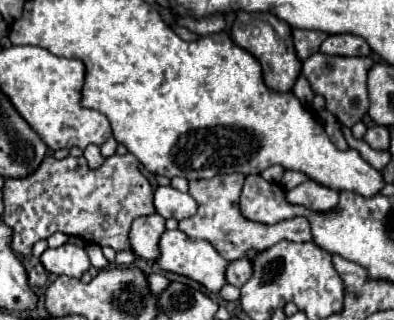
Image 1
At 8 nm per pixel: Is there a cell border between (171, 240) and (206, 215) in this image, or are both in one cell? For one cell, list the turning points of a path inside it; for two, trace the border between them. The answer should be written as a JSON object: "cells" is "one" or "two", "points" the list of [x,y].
{"cells":"two","points":[[178,228],[192,239],[201,239],[211,243],[214,249],[228,262]]}

